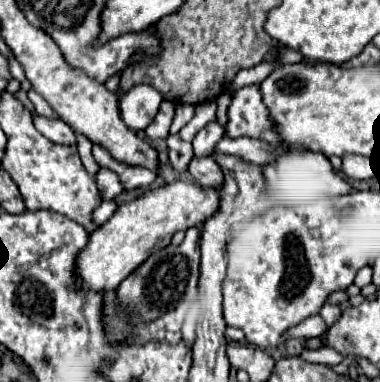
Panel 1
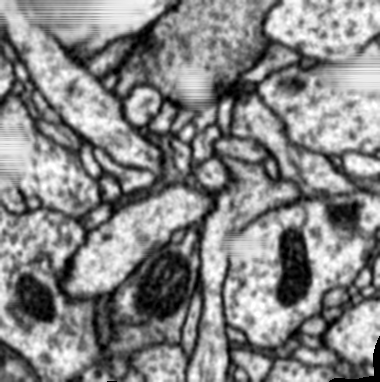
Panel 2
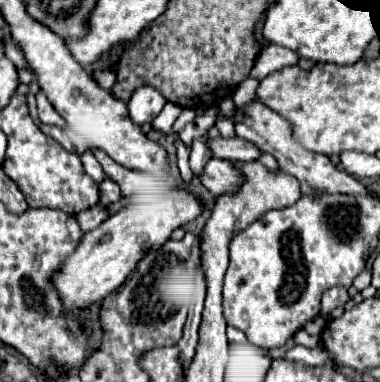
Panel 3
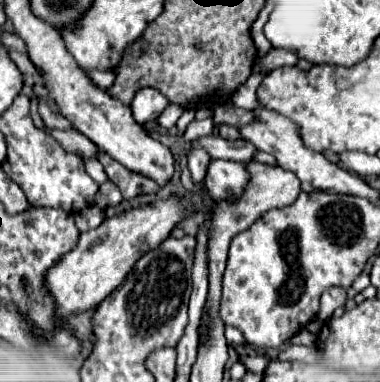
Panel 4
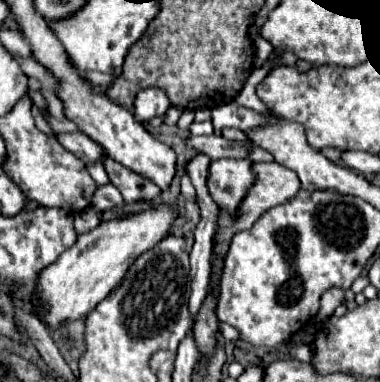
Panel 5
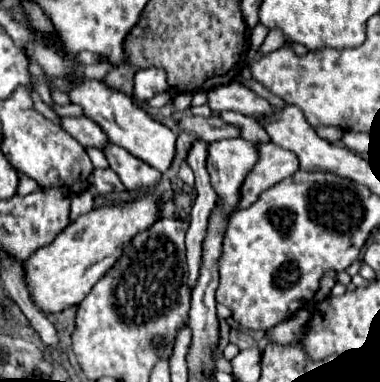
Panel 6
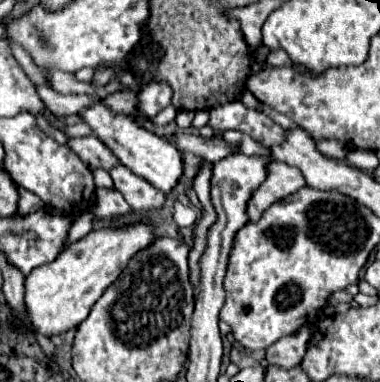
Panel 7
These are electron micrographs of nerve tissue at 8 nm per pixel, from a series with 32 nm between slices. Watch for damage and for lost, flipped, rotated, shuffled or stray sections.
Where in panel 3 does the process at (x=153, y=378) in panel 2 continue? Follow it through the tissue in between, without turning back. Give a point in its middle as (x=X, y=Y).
(x=164, y=365)

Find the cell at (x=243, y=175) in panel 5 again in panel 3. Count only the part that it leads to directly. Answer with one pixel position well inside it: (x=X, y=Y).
(x=221, y=177)

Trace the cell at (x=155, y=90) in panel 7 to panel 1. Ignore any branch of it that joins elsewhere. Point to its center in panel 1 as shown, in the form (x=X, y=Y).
(x=141, y=105)

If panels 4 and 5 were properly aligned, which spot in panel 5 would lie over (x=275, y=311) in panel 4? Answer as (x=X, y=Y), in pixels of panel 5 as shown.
(x=275, y=311)

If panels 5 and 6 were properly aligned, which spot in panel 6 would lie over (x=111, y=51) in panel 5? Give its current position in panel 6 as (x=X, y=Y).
(x=108, y=33)

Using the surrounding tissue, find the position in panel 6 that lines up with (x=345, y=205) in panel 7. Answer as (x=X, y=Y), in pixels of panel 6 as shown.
(x=342, y=187)

